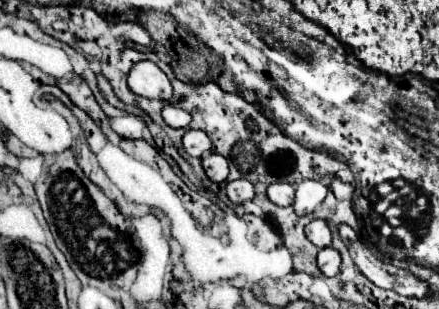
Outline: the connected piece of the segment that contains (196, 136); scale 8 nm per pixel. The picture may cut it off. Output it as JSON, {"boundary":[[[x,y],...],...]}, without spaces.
{"boundary":[[[187,129],[183,137],[183,147],[191,157],[201,157],[205,151],[211,149],[211,139],[201,129]]]}

